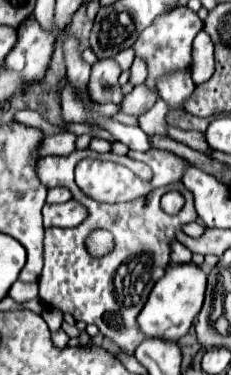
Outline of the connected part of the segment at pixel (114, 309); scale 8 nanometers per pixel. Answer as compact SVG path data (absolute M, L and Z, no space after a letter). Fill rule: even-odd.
M92 149L72 153L70 157L48 155L38 161L38 177L48 189L66 187L70 189L72 199L88 209L88 217L74 229L46 229L44 269L38 279L40 299L52 309L70 313L76 321L94 323L100 333L112 339L122 351L134 353L134 349L146 339L136 325L136 317L144 307L154 283L166 273L166 267L170 265L170 243L176 239L176 233L184 225L198 219L194 195L184 187L182 181L176 181L128 203L102 205L98 201L90 201L90 197L86 197L74 183L74 165L86 157L118 163L126 161L126 157L114 153L96 153ZM168 191L180 191L186 199L184 207L176 215L168 215L160 207L160 199ZM116 215L120 215L120 221L112 221ZM96 229L106 229L114 235L114 249L104 257L94 257L86 249L86 239Z

